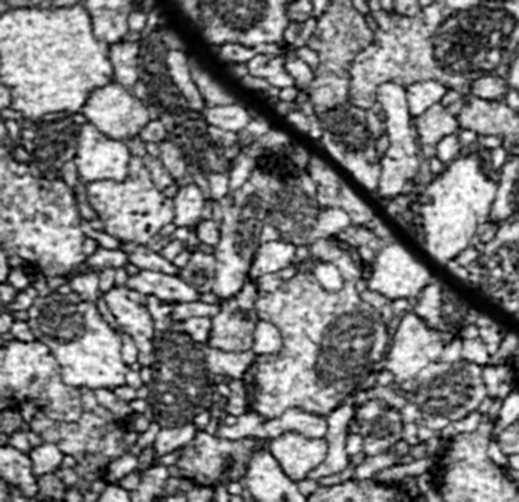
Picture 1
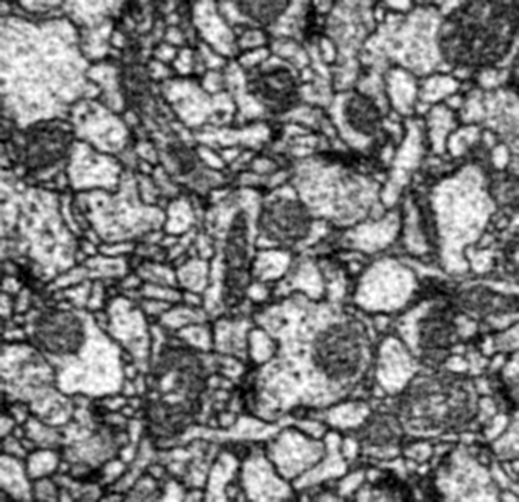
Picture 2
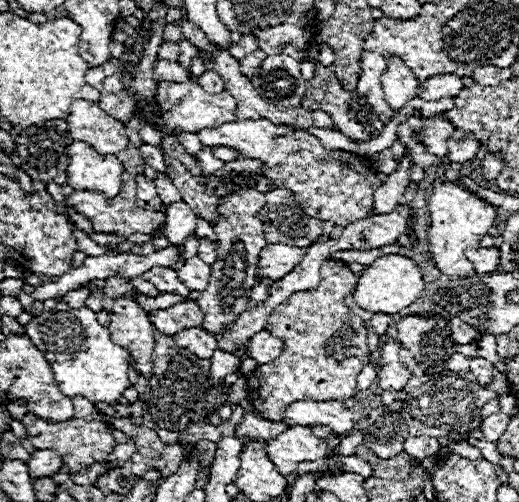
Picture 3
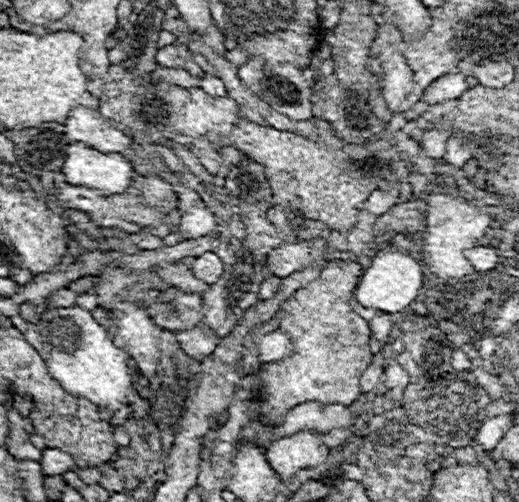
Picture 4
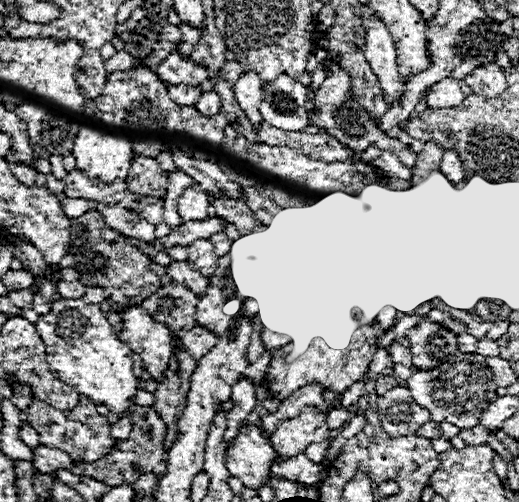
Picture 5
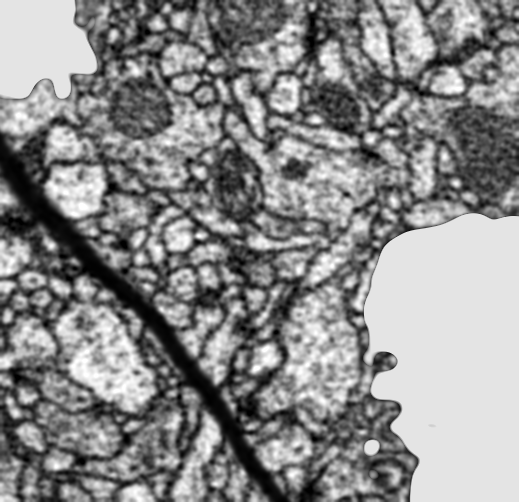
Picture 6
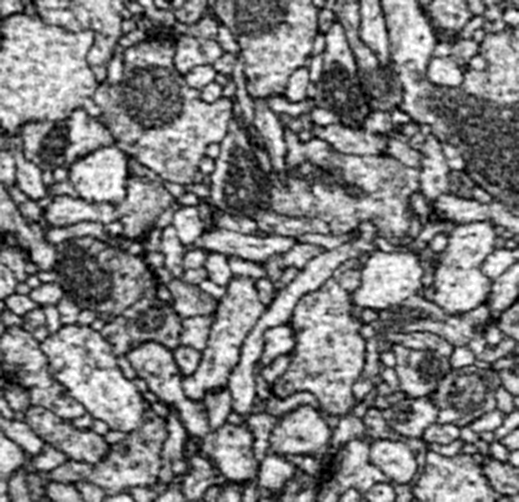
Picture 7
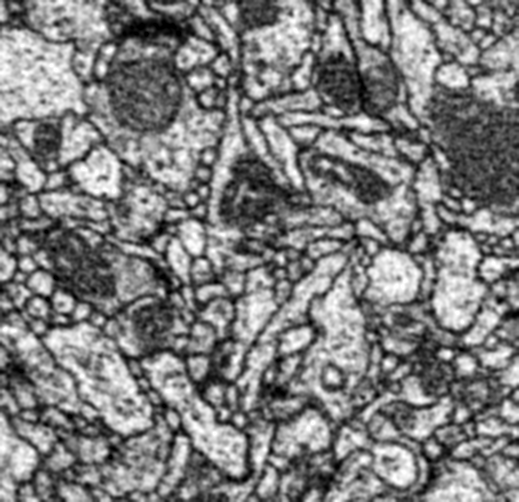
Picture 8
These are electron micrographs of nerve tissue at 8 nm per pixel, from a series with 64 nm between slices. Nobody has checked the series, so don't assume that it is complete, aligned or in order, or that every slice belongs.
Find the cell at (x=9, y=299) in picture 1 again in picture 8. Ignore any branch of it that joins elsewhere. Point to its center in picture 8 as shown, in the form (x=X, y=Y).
(x=38, y=308)

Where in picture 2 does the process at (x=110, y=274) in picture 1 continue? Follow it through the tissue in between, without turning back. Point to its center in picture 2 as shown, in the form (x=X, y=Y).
(x=96, y=303)

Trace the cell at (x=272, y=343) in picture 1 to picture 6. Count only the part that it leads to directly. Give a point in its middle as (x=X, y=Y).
(x=267, y=357)

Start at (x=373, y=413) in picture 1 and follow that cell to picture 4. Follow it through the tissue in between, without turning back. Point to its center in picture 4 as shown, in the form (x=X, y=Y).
(x=323, y=418)

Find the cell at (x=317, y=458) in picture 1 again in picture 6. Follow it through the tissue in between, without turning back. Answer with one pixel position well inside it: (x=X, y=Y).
(x=294, y=445)

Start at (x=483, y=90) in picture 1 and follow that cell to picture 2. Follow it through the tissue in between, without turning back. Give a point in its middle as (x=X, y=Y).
(x=489, y=78)

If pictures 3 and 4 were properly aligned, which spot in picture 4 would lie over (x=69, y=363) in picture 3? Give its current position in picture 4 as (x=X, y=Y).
(x=67, y=362)

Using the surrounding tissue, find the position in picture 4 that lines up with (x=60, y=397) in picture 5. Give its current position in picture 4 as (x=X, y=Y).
(x=62, y=402)

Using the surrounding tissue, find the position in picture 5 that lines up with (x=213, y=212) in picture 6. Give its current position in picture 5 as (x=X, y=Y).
(x=226, y=184)

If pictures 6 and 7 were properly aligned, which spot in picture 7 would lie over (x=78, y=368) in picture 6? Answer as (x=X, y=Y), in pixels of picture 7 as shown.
(x=66, y=378)

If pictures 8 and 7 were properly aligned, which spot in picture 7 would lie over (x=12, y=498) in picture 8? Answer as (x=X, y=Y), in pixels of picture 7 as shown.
(x=3, y=498)

